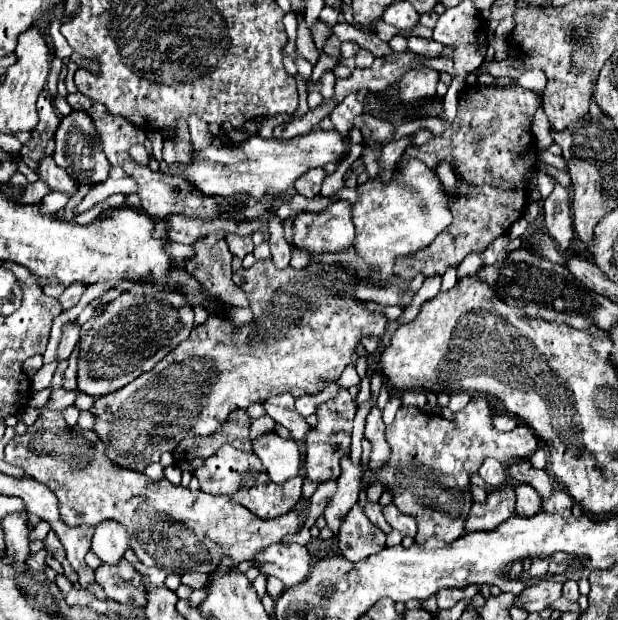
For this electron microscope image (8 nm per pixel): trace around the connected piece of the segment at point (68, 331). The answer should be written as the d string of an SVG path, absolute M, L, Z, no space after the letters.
M68 324L64 326L64 332L62 332L62 340L60 340L60 346L58 346L58 358L56 362L64 362L68 360L74 344L78 342L78 334L80 334L80 328L76 324Z

